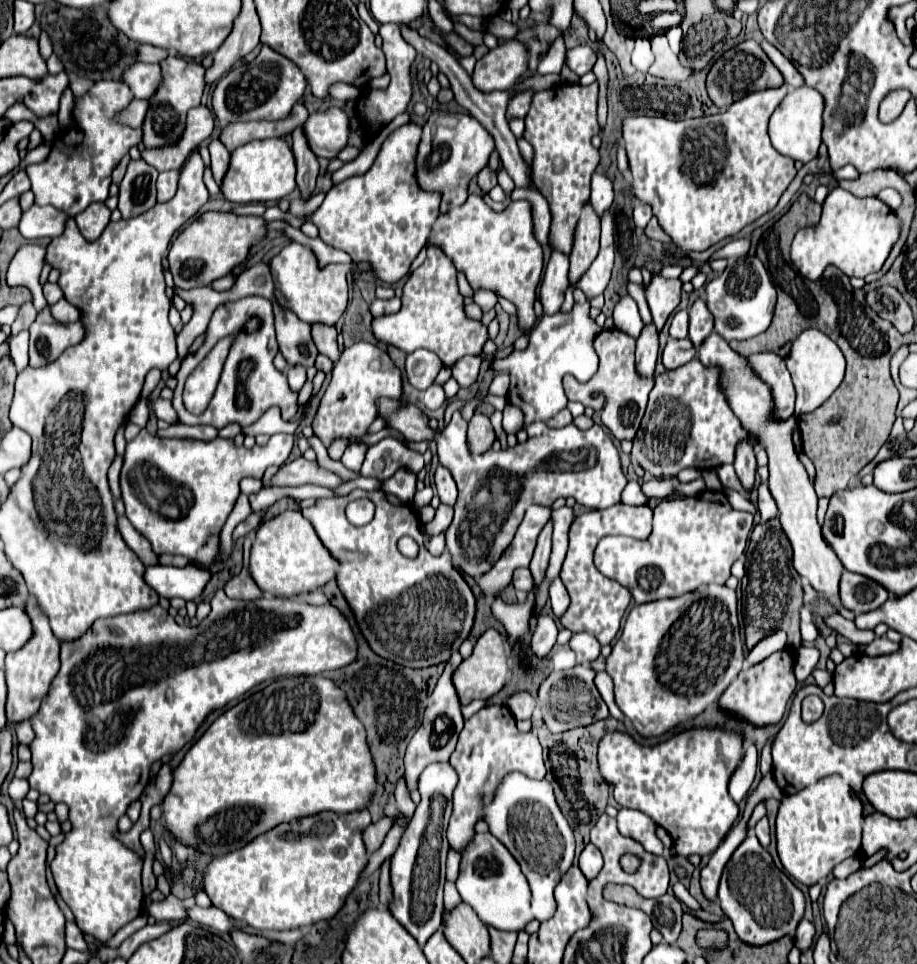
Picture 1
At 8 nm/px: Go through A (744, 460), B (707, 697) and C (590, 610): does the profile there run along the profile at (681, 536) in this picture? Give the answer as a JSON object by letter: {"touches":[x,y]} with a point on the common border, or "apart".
{"A":"apart","B":{"touches":[680,595]},"C":{"touches":[631,539]}}

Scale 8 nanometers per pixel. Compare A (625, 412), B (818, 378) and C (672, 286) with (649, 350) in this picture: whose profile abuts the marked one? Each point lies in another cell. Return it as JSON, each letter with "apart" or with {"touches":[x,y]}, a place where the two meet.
{"A":{"touches":[635,363]},"B":"apart","C":{"touches":[655,327]}}

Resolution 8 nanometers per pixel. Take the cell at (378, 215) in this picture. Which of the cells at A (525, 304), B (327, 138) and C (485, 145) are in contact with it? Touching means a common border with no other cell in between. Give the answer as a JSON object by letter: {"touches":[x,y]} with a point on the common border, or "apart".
{"A":{"touches":[432,227]},"B":"apart","C":{"touches":[416,178]}}

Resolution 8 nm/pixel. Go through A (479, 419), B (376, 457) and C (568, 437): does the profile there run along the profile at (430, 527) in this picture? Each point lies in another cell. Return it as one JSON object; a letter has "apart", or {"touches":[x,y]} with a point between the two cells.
{"A":"apart","B":"apart","C":{"touches":[451,520]}}

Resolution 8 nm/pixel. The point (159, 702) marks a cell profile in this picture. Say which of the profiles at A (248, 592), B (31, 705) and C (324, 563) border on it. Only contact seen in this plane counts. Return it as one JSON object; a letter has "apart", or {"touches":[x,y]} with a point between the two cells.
{"A":{"touches":[239,599]},"B":{"touches":[51,680]},"C":{"touches":[280,596]}}

